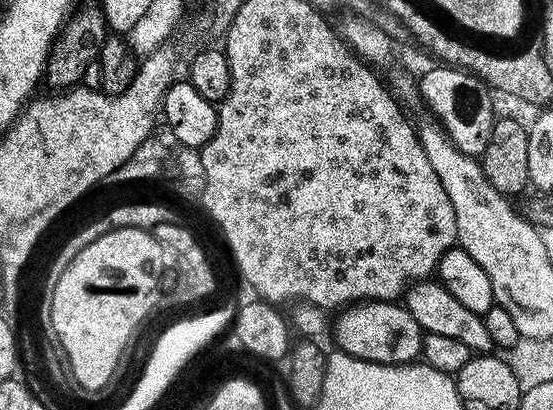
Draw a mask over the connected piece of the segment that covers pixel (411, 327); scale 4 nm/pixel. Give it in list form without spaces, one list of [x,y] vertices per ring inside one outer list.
[[[360,301],[343,308],[335,317],[332,321],[332,332],[337,348],[358,361],[371,361],[377,365],[409,365],[422,356],[424,334],[420,323],[412,319],[405,304]]]

